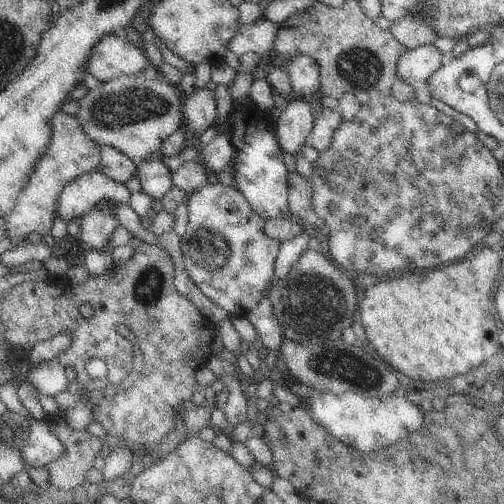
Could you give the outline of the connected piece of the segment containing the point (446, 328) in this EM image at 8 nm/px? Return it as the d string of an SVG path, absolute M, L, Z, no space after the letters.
M477 248L464 260L428 271L428 276L426 272L420 272L424 276L418 276L418 272L412 272L412 276L403 273L387 277L388 282L368 288L364 300L360 302L360 318L368 341L378 348L386 364L414 381L431 384L438 379L467 375L490 360L501 348L500 332L494 317L492 299L495 294L492 286L500 274L502 259L499 248L495 251Z

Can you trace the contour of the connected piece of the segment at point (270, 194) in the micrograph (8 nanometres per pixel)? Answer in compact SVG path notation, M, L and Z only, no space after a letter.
M255 103L240 104L232 108L228 124L234 156L232 156L231 169L234 170L234 188L248 200L250 208L258 212L265 221L280 218L280 220L294 220L288 207L288 176L283 152L273 122L266 118L268 113L263 112Z

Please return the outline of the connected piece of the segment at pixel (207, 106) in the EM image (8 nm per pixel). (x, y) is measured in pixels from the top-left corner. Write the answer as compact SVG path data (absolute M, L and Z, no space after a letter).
M207 87L196 89L190 96L183 111L184 128L198 138L216 121L216 102L214 92Z

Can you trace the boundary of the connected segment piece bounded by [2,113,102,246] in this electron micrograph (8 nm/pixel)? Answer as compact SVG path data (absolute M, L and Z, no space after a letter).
M58 113L54 116L54 134L52 134L52 144L48 144L48 162L44 164L44 158L36 166L26 190L18 196L16 208L11 212L11 216L2 218L2 227L6 230L14 246L22 246L28 242L30 233L35 233L44 237L51 233L54 219L58 215L59 196L64 188L88 172L94 172L101 165L99 144L94 144L94 140L86 138L80 122L75 116Z

